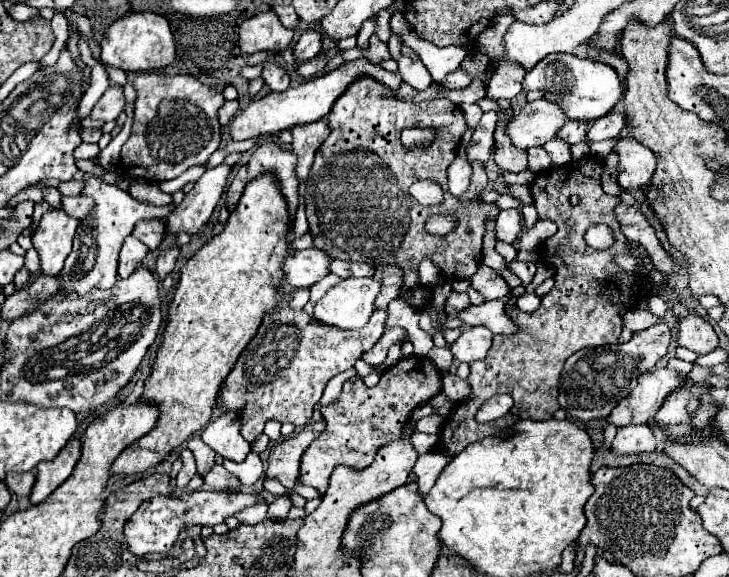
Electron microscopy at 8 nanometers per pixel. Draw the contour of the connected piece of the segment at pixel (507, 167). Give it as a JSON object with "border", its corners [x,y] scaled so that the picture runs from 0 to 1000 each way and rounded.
{"border":[[[683,210],[683,217],[680,217],[680,227],[678,227],[678,244],[680,244],[678,279],[691,296],[713,300],[713,296],[724,293],[724,269],[722,269],[722,262],[711,262],[711,255],[705,255],[700,248],[700,241],[694,234],[694,217],[697,217],[697,210]]]}

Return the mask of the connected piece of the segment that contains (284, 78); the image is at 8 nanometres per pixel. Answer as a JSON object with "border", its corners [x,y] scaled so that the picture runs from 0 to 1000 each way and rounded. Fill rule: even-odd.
{"border":[[[376,106],[362,109],[359,137],[362,137],[362,144],[365,144],[373,158],[392,158],[392,154],[398,151],[398,144],[401,144],[395,123],[387,120],[384,113],[379,113]]]}

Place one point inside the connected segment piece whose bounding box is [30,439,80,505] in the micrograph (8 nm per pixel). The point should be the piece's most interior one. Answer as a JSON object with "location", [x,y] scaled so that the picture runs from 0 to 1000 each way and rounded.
{"location":[67,821]}

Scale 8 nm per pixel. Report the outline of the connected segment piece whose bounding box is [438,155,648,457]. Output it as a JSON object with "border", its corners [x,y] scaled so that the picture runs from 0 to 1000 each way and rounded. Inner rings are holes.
{"border":[[[804,269],[793,276],[793,282],[787,286],[754,289],[735,300],[733,314],[724,321],[733,345],[730,352],[738,366],[738,380],[754,380],[765,390],[763,407],[749,414],[741,425],[743,432],[738,432],[741,456],[760,466],[763,494],[752,511],[743,515],[743,525],[733,542],[719,542],[709,532],[693,534],[694,546],[700,546],[700,553],[711,563],[711,574],[702,581],[678,581],[678,594],[667,622],[650,626],[645,633],[642,664],[647,671],[647,681],[634,698],[626,698],[623,719],[617,719],[617,726],[609,726],[604,754],[606,764],[601,775],[615,792],[628,789],[639,771],[650,764],[658,764],[669,754],[680,754],[702,740],[708,726],[752,730],[754,723],[760,723],[760,716],[768,709],[765,657],[776,622],[801,601],[826,601],[848,594],[848,584],[853,577],[853,549],[848,536],[870,536],[881,515],[889,515],[883,494],[878,490],[878,480],[883,473],[861,473],[870,480],[870,487],[856,487],[850,484],[850,477],[859,470],[842,456],[842,445],[848,438],[864,438],[867,432],[861,425],[861,414],[853,407],[842,369],[842,362],[848,359],[845,352],[850,352],[850,345],[829,334],[823,321],[826,300],[826,276]],[[782,338],[796,341],[793,359],[782,359]],[[815,386],[831,386],[840,393],[845,411],[842,428],[831,435],[815,435],[801,421],[801,400]],[[689,681],[705,692],[705,705],[683,730],[658,737],[650,723],[653,712],[675,685]]]}

